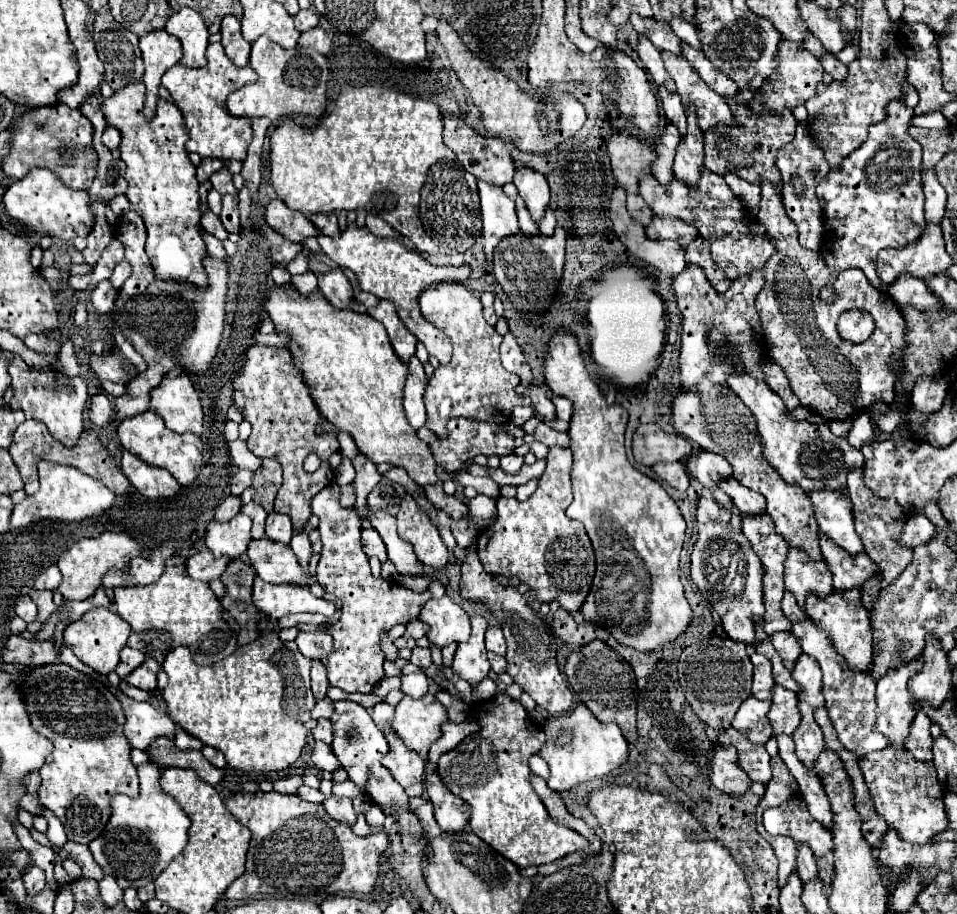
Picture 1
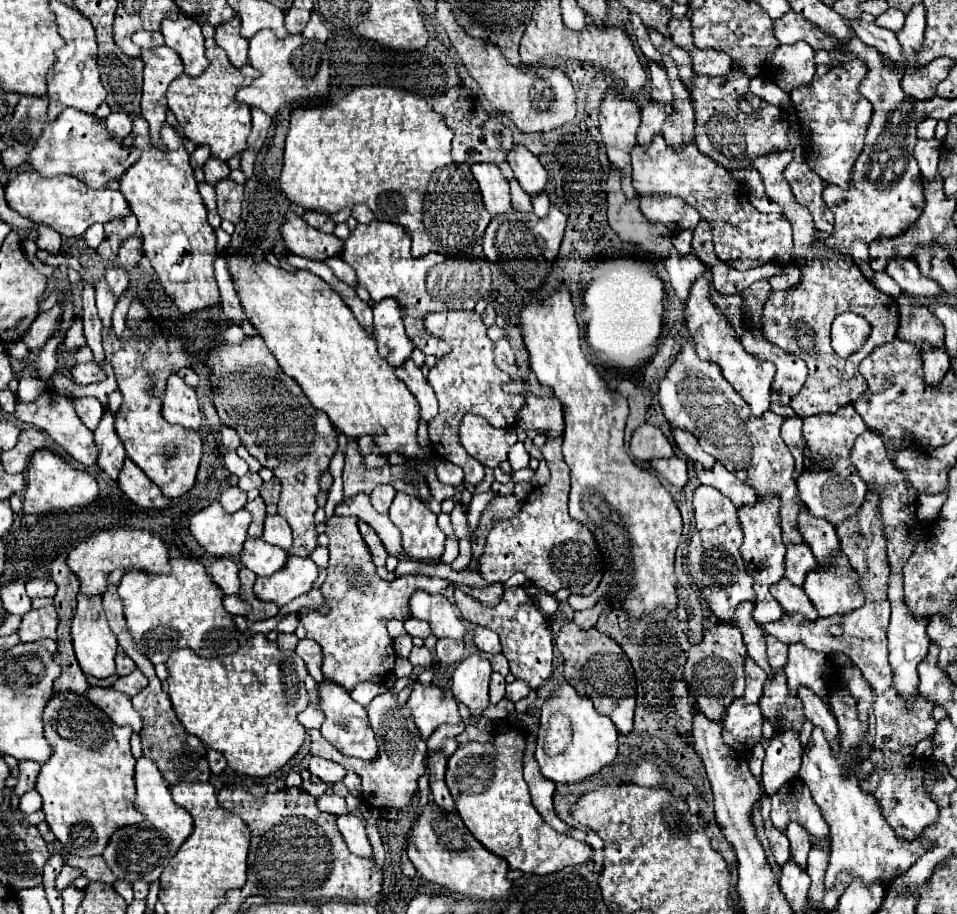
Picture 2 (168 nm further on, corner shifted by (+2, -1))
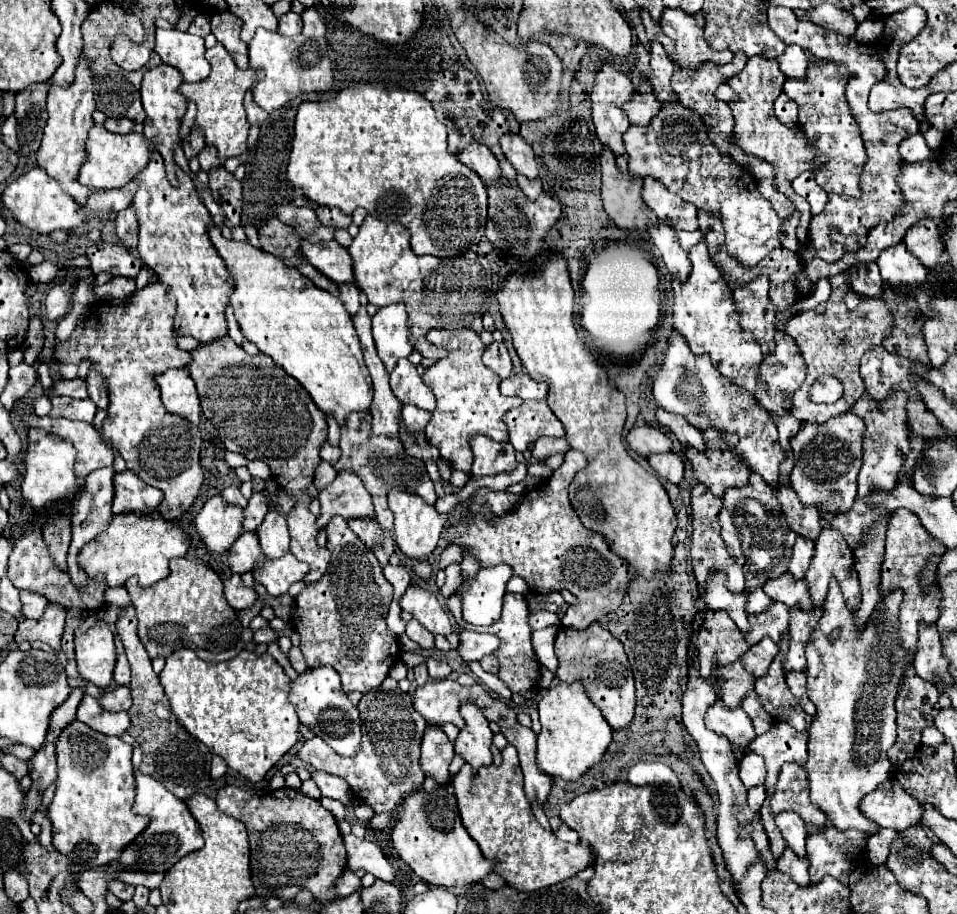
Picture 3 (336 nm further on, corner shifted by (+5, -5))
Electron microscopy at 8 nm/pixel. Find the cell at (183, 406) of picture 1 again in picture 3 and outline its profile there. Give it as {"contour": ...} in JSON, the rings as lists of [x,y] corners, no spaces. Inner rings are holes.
{"contour":[[[169,369],[157,377],[161,387],[161,399],[169,413],[185,417],[189,423],[199,425],[199,397],[195,383],[187,369]]]}

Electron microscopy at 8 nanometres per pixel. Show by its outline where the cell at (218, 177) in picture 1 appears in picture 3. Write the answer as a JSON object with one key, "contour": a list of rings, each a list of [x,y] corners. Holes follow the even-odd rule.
{"contour":[[[205,147],[199,155],[197,155],[199,163],[201,163],[201,169],[203,171],[209,171],[213,167],[219,167],[221,165],[221,159],[217,157],[217,151],[213,147]]]}

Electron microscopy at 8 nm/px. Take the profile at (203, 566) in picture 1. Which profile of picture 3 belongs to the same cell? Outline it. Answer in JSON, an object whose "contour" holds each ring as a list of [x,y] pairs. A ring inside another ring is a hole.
{"contour":[[[233,575],[225,579],[225,599],[233,609],[243,611],[243,609],[249,609],[257,601],[257,593],[255,589],[245,587],[239,575]]]}

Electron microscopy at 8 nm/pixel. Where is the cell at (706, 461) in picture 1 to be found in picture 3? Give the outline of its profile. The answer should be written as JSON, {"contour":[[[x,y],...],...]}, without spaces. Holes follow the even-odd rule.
{"contour":[[[661,407],[657,409],[657,421],[661,427],[665,427],[665,431],[673,433],[679,443],[683,447],[693,447],[697,451],[705,451],[705,441],[703,441],[703,435],[687,423],[687,419],[681,419],[673,413],[667,413],[667,411],[661,411]]]}

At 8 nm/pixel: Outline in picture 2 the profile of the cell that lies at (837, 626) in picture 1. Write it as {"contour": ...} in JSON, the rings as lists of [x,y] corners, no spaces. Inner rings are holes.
{"contour":[[[840,553],[836,567],[820,567],[810,571],[804,581],[804,591],[818,609],[820,617],[846,615],[864,605],[864,593],[860,591],[858,575],[852,571],[848,559]]]}

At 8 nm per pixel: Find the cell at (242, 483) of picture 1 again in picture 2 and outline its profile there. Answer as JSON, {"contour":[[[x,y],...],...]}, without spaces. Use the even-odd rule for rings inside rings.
{"contour":[[[246,473],[244,477],[240,477],[240,481],[238,481],[238,487],[242,489],[242,491],[250,491],[250,489],[258,489],[260,485],[262,485],[264,481],[260,479],[260,475],[258,473]]]}

